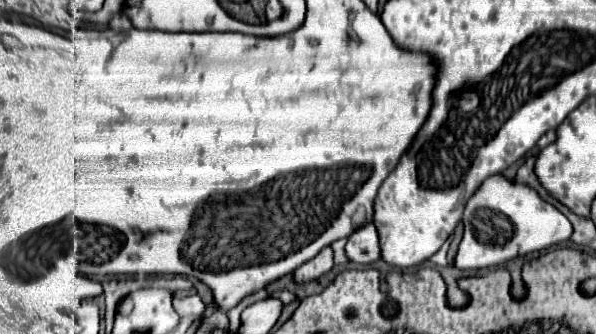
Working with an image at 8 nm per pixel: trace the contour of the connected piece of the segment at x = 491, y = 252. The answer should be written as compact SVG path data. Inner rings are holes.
M502 175L488 177L468 199L464 209L464 237L456 255L458 269L486 269L502 265L518 255L548 249L570 239L572 225L554 205L542 201L538 193L522 183L510 183Z

